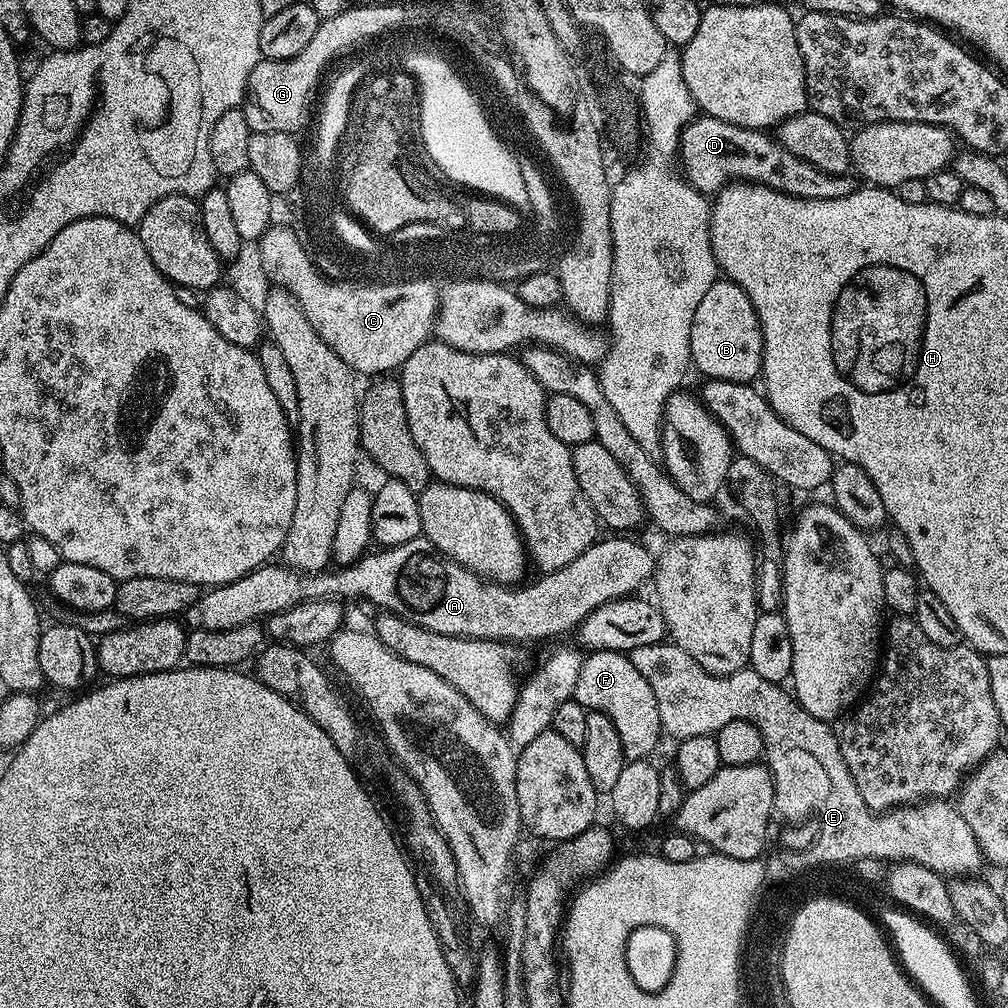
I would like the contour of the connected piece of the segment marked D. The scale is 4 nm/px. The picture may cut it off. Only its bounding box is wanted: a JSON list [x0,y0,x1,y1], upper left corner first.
[678,114,858,200]

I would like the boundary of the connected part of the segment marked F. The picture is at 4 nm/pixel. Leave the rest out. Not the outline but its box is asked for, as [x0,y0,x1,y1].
[574,651,662,761]

